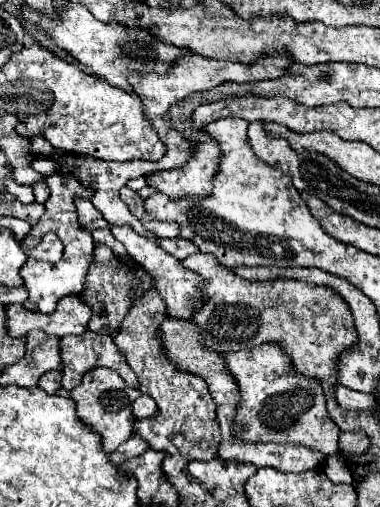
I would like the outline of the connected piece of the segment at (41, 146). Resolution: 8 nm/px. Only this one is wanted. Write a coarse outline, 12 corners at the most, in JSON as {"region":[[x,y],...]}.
{"region":[[37,134],[31,144],[35,154],[51,158],[55,148]]}

